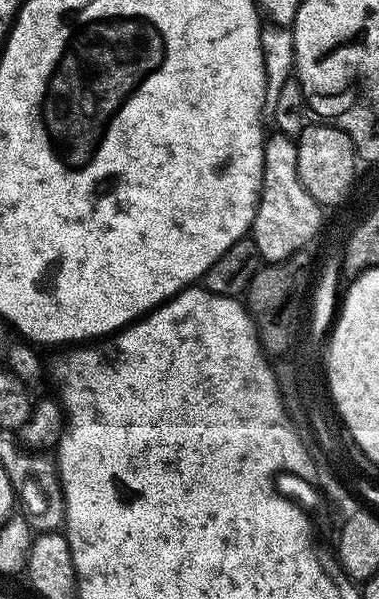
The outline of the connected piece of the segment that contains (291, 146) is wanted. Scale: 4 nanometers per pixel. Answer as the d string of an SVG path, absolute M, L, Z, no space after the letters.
M282 133L274 134L268 134L263 141L263 184L259 190L259 204L249 232L259 250L260 260L267 263L279 263L289 258L287 251L293 254L299 243L311 239L323 208L299 180L296 140Z

